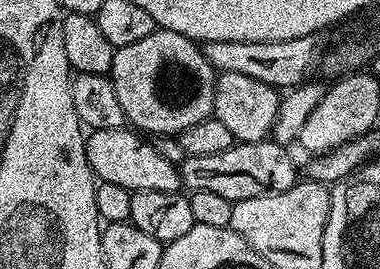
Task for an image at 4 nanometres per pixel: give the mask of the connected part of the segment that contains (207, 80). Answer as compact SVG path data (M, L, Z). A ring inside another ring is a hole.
M156 29L127 47L129 51L122 47L114 50L111 78L126 120L138 132L149 137L178 137L212 116L218 72L214 71L204 50L194 40L174 31ZM137 63L141 63L141 71L157 71L158 74L125 79L125 71L133 75L133 71L137 71ZM145 63L149 63L149 67L145 67Z

